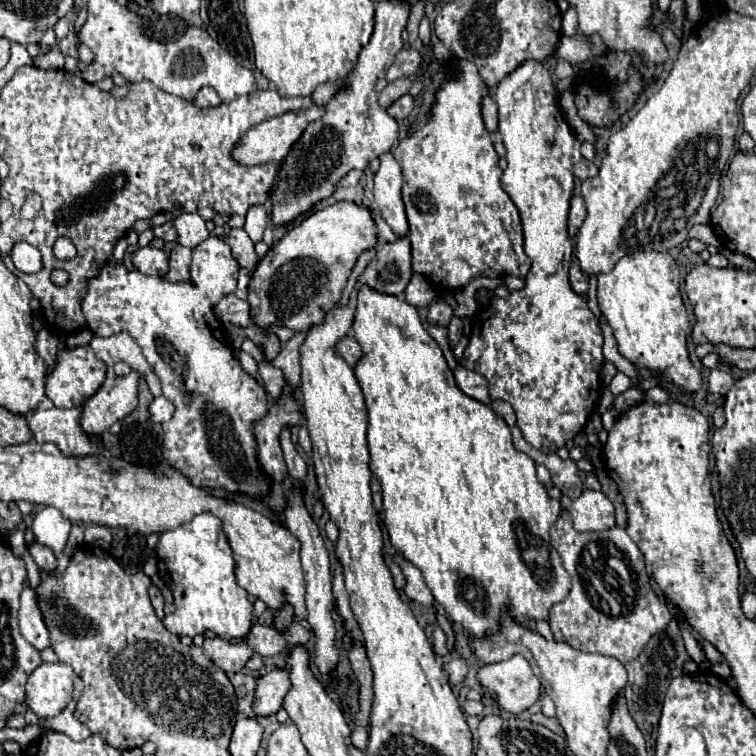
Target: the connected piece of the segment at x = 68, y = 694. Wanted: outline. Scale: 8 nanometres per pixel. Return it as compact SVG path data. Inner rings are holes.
M40 664L26 682L28 708L38 718L58 716L72 700L74 670L68 664Z

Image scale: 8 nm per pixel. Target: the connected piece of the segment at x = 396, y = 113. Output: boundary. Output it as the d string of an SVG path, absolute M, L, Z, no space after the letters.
M404 94L400 100L396 100L396 102L388 108L388 114L390 114L392 118L396 118L396 120L402 120L402 118L410 116L412 108L414 108L414 98L412 98L410 94Z

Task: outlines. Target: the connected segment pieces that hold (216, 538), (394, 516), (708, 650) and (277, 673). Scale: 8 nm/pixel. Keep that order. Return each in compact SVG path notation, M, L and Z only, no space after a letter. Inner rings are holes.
M204 512L174 530L166 530L160 534L156 554L160 576L174 594L176 610L164 618L164 626L172 634L196 636L204 630L212 630L224 640L248 634L252 626L252 602L246 590L236 582L232 548L216 516Z
M360 288L358 292L358 310L356 310L356 318L354 318L354 338L360 342L362 350L364 350L364 358L358 362L358 366L354 368L358 384L364 392L366 398L366 408L368 408L368 448L370 448L370 470L372 474L380 480L382 484L382 496L384 496L384 524L388 528L388 536L390 542L404 554L404 558L408 562L412 562L424 576L424 582L428 584L428 588L432 590L432 596L436 598L436 602L448 612L448 616L452 618L454 624L460 624L466 632L470 632L474 638L482 640L488 636L488 632L500 632L500 620L502 620L502 612L506 610L506 614L518 622L524 624L528 620L548 620L550 618L550 608L558 602L562 602L570 588L570 574L564 570L560 554L552 548L550 544L550 526L556 522L556 518L560 516L560 500L554 500L548 496L546 488L538 482L536 478L536 464L530 456L526 456L524 452L518 452L512 444L512 436L510 436L510 428L506 426L506 422L502 418L498 418L490 406L462 394L454 382L452 370L448 368L442 350L438 348L436 340L432 340L428 336L428 332L424 330L418 312L414 306L410 306L408 302L396 298L396 296L388 296L388 294L380 294L380 292L372 292L370 288Z
M698 640L698 642L702 644L702 650L704 650L704 654L706 654L706 658L708 658L710 664L718 664L722 660L722 654L710 642L706 642L706 640Z
M274 668L272 672L260 676L254 696L254 712L258 716L276 714L282 708L284 696L290 686L290 674L284 668Z

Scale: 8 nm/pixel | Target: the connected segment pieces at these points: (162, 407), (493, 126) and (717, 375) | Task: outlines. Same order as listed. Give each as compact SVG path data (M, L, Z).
M158 396L152 400L150 404L150 418L152 422L158 422L158 424L164 424L172 418L174 414L174 404L170 400L166 400L164 396Z
M486 96L482 100L482 116L484 116L484 122L486 122L486 128L490 132L496 132L498 130L498 108L496 104L492 102L490 96Z
M714 368L712 374L710 374L710 388L708 388L708 390L724 396L724 394L732 388L732 384L734 384L734 378L730 376L728 370L724 370L724 368Z

